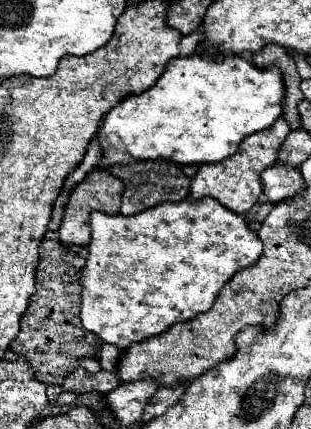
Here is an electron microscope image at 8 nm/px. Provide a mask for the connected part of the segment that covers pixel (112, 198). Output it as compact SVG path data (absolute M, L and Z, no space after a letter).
M97 168L89 172L89 176L75 186L75 190L69 196L69 204L65 206L65 216L61 222L61 242L65 246L85 246L89 244L89 214L93 210L103 210L105 214L117 214L121 208L121 196L123 196L123 182L115 178L109 170Z

